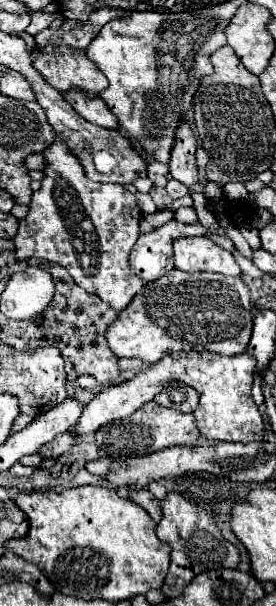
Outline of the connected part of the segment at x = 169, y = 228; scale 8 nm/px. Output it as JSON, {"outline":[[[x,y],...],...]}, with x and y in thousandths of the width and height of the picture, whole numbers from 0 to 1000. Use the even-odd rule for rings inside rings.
{"outline":[[[612,365],[547,384],[511,384],[482,404],[467,437],[475,447],[518,464],[554,464],[605,454],[627,444],[627,408],[620,401],[649,391],[743,388],[757,384],[721,368],[663,371]]]}

